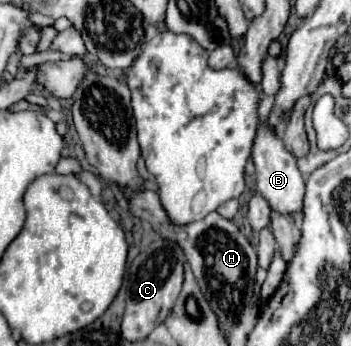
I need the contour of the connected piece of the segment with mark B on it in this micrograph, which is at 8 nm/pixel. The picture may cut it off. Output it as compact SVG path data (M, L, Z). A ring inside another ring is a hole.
M261 125L257 131L257 139L253 145L253 163L257 173L257 191L267 199L273 211L281 215L301 215L303 213L303 195L305 195L305 181L297 169L297 159L283 147L281 139Z

